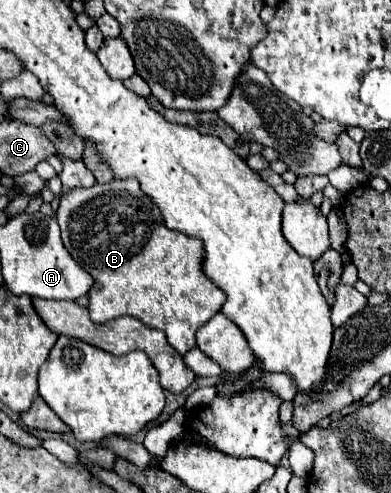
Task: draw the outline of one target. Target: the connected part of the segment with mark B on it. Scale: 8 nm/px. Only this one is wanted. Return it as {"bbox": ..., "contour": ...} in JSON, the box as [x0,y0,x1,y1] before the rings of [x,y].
{"bbox":[57,178,225,356],"contour":[[[135,178],[113,180],[109,184],[95,184],[93,188],[75,188],[61,196],[57,210],[57,222],[61,226],[61,238],[71,256],[95,276],[93,290],[89,292],[89,314],[91,320],[101,324],[119,316],[133,316],[151,328],[159,328],[167,334],[169,344],[185,356],[195,348],[195,332],[209,318],[213,318],[223,302],[225,292],[209,282],[203,272],[205,248],[199,238],[169,230],[157,204],[141,192]]]}

